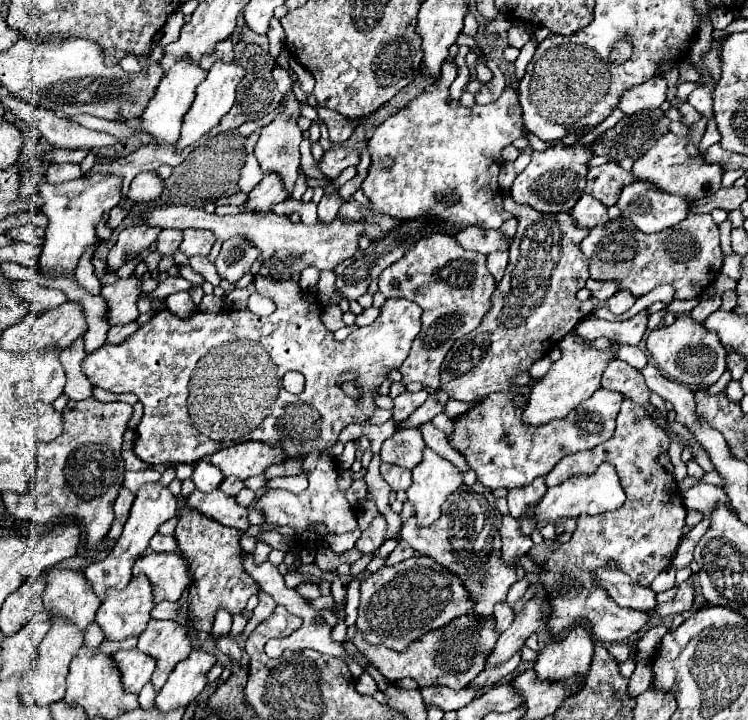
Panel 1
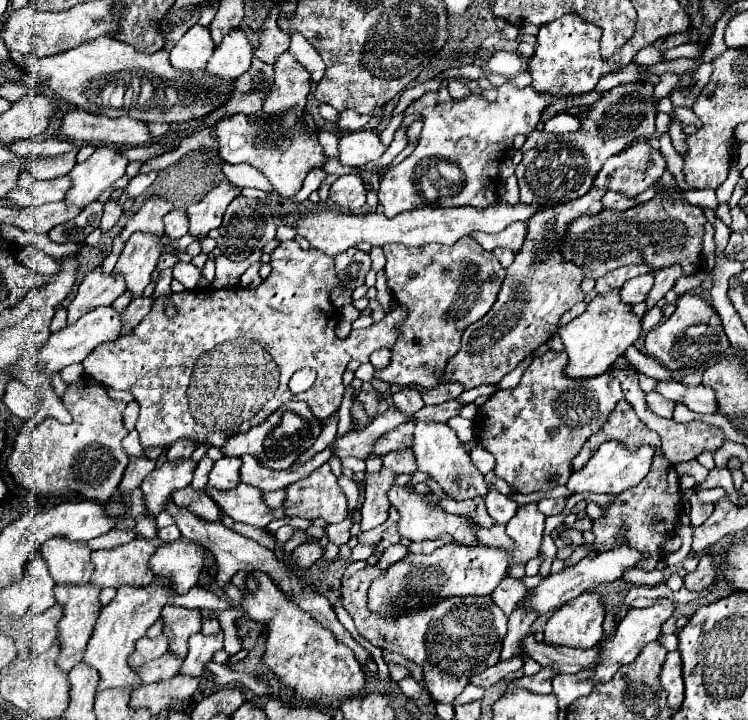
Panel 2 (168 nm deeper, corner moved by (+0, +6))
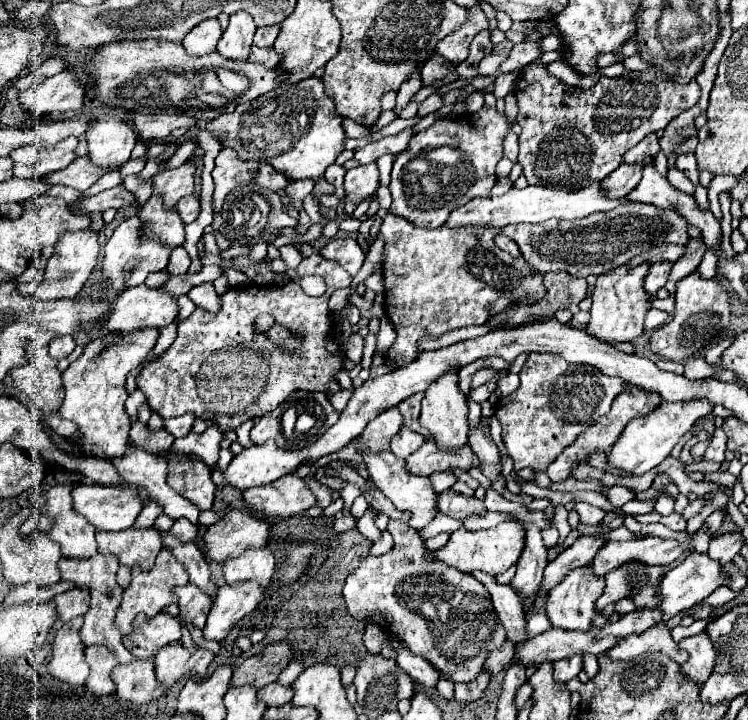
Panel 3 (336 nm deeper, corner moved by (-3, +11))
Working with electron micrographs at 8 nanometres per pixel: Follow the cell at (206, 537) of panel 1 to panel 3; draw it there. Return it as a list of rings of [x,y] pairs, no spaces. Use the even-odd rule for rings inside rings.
[[[188,456],[168,458],[168,484],[200,510],[210,510],[214,504],[216,486],[210,478],[210,468]]]

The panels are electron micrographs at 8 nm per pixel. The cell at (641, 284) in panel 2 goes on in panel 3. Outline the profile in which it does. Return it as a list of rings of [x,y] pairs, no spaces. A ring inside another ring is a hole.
[[[656,262],[650,266],[646,280],[644,280],[644,288],[648,294],[656,294],[666,284],[668,274],[670,274],[670,266],[672,266],[672,262]]]

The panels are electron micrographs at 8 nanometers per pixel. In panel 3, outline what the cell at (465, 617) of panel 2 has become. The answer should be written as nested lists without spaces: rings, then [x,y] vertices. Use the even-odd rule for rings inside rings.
[[[390,520],[386,530],[394,538],[394,548],[382,556],[368,556],[362,560],[358,570],[346,578],[342,594],[350,616],[364,626],[376,624],[384,628],[386,634],[398,636],[402,644],[406,644],[414,654],[426,656],[426,660],[430,660],[430,664],[434,664],[434,668],[438,668],[438,672],[442,672],[442,676],[450,678],[454,684],[472,682],[482,672],[486,658],[494,650],[500,650],[506,642],[506,630],[494,612],[490,594],[474,576],[432,560],[418,532],[408,528],[404,522]]]

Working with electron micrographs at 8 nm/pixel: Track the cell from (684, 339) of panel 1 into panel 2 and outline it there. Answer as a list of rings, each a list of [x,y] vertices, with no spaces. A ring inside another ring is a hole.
[[[685,293],[677,299],[675,313],[647,333],[645,349],[649,357],[655,357],[669,371],[707,369],[711,363],[725,355],[729,349],[729,339],[713,305],[695,293]]]

